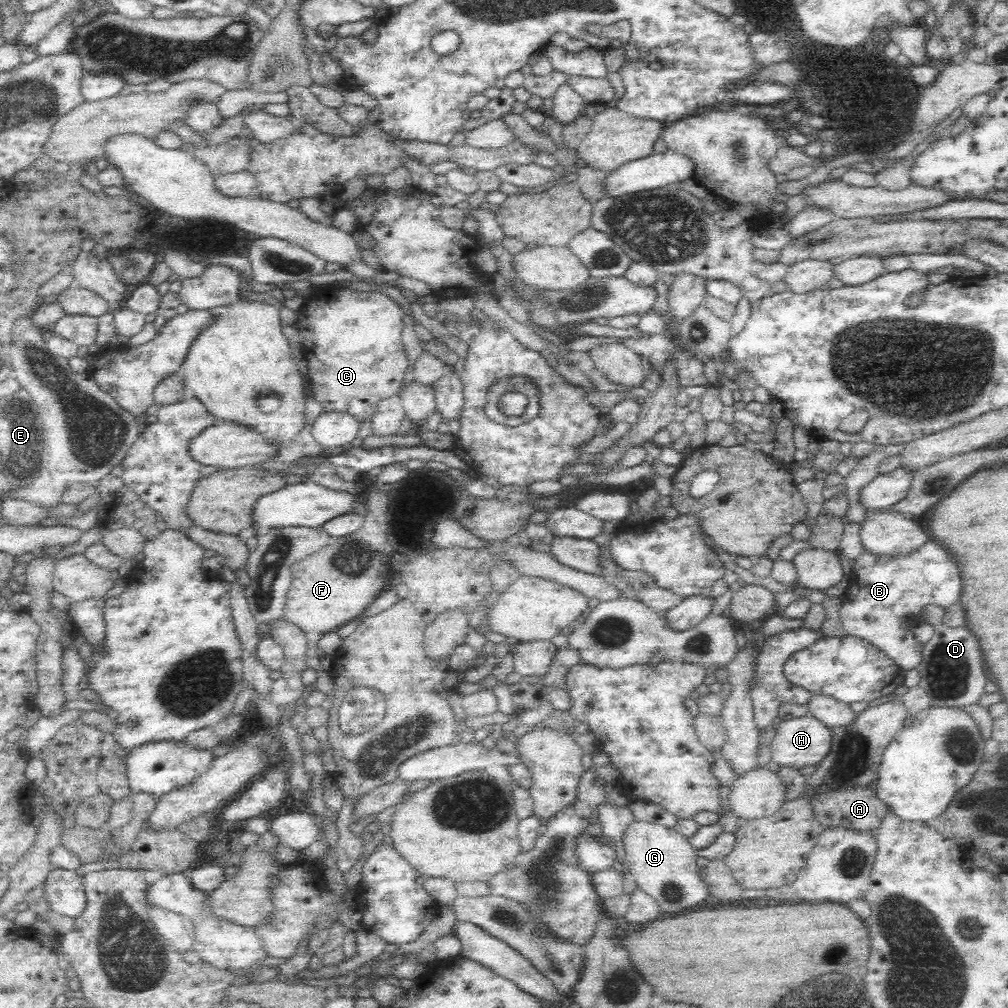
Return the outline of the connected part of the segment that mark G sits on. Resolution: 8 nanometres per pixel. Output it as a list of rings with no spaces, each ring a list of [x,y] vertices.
[[[634,820],[626,829],[620,854],[618,868],[623,873],[632,874],[636,888],[650,895],[658,904],[660,912],[676,914],[704,904],[709,892],[707,884],[698,874],[697,850],[675,828],[668,829],[660,824]]]

